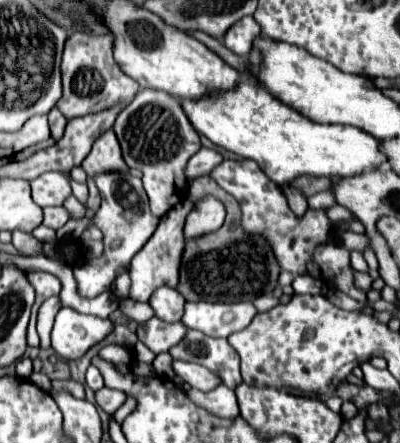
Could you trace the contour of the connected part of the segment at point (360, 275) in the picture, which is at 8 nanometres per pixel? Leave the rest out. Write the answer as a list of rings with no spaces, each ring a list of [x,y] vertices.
[[[352,270],[352,274],[354,274],[354,286],[356,286],[356,288],[360,288],[360,290],[364,290],[364,292],[368,292],[368,290],[372,288],[372,278],[370,278],[366,272],[356,272],[356,270]]]

